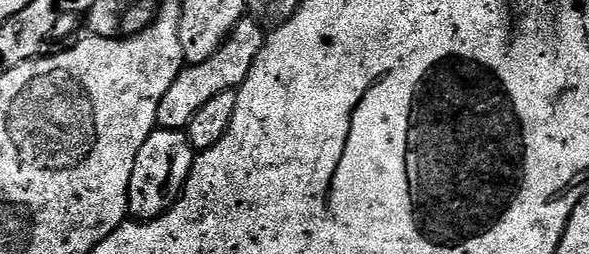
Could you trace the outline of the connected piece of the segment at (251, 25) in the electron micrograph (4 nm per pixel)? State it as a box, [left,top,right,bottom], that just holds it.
[156,16,266,131]

